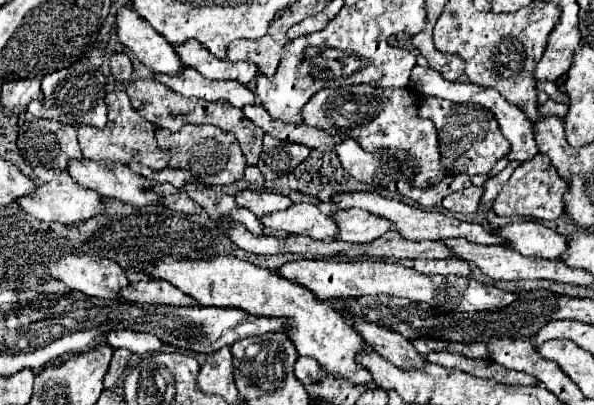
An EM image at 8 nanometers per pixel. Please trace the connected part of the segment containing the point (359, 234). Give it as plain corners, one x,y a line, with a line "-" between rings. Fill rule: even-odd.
349,209
349,211
337,211
331,217
337,227
337,241
347,241
347,243
371,243
373,239
381,237
391,229
389,221
375,217
373,213
367,213
363,209

